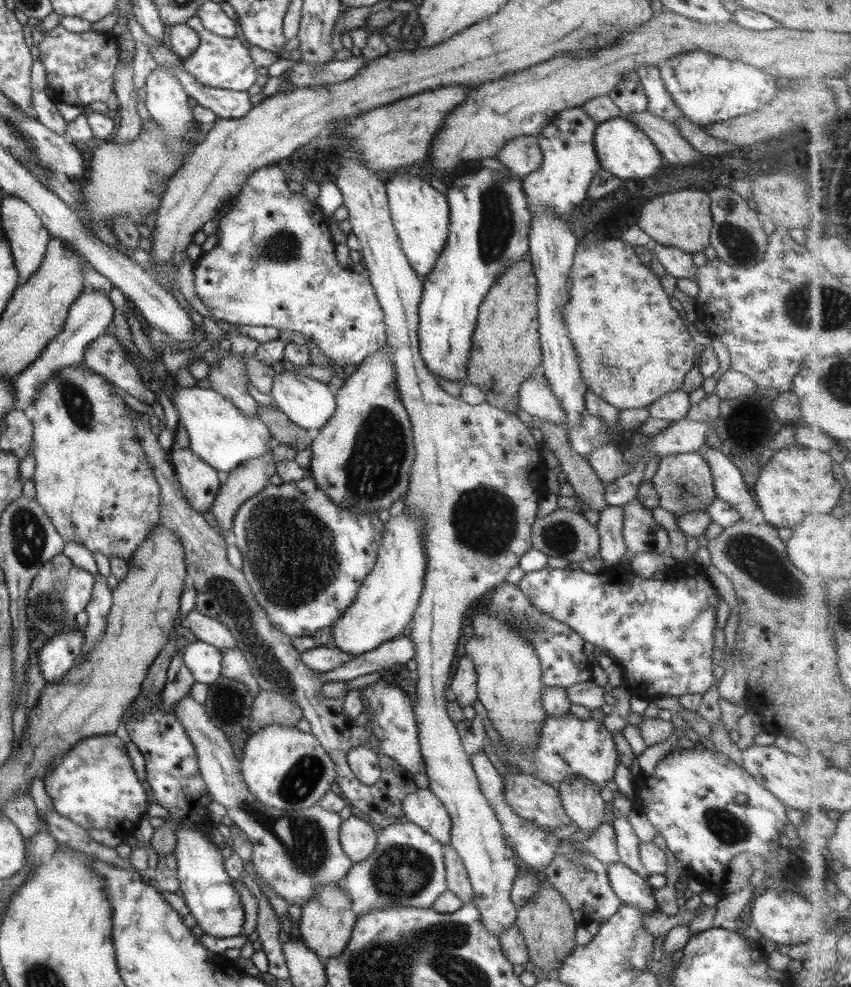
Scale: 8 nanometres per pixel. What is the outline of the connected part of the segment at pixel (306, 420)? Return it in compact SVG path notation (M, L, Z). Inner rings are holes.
M282 370L282 373L275 373L272 380L270 395L274 406L295 426L305 431L311 429L319 431L333 417L336 400L324 382L285 370Z

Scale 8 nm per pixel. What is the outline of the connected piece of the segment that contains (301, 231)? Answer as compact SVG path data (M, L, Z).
M275 164L267 167L253 169L240 186L237 196L227 202L227 212L218 219L216 233L217 241L214 247L202 252L198 259L193 263L193 286L195 294L203 305L209 310L213 320L229 323L231 325L243 326L263 326L273 327L278 331L287 330L289 332L299 332L307 341L312 340L316 348L321 350L325 360L329 361L329 366L355 366L356 368L373 353L381 351L386 344L385 324L383 314L375 299L375 293L365 275L356 274L344 269L334 257L334 242L331 240L328 223L329 219L320 211L315 201L309 201L302 193L293 193L287 187L288 179L285 173Z

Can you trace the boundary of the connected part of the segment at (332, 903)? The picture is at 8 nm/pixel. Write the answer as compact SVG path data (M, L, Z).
M337 883L319 885L313 889L313 898L300 906L301 918L298 919L300 939L322 961L329 957L337 956L351 936L351 929L356 921L356 916L351 912L351 902L345 898L344 892Z

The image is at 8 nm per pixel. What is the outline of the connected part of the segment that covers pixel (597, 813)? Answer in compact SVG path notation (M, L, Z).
M565 778L555 787L561 799L561 807L569 820L573 820L577 832L593 834L605 819L605 805L599 796L600 788L589 784L585 778Z

